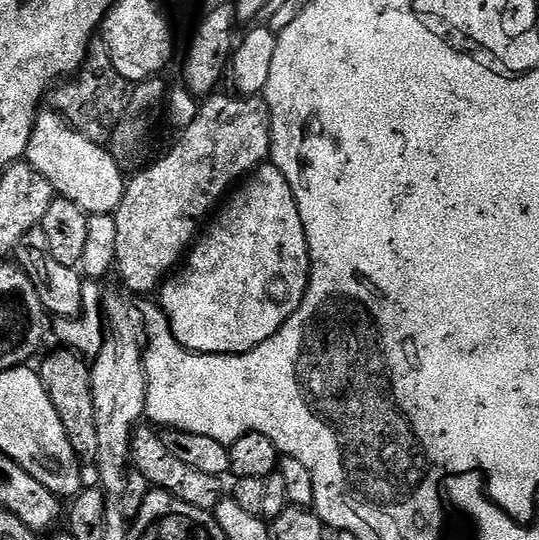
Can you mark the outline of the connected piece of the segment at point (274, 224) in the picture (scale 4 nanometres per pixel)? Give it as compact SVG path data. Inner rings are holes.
M272 162L261 164L255 172L251 172L245 183L221 205L221 208L213 217L214 225L207 230L206 236L204 232L197 237L196 243L189 249L181 267L161 285L160 307L168 318L172 334L178 339L180 346L184 346L188 351L203 352L209 356L239 356L242 352L251 352L252 349L260 347L265 340L272 338L272 334L276 334L284 326L286 319L300 306L306 287L310 284L310 251L304 234L304 222L300 222L300 210L292 194L292 186L288 186L288 178L284 178L284 174Z

